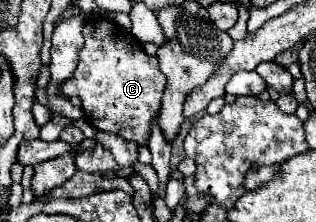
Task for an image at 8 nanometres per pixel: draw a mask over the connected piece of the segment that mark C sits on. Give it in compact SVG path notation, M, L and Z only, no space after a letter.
M87 20L83 28L85 46L79 52L79 64L71 76L71 80L65 80L61 84L61 94L65 98L79 96L83 102L83 112L89 124L93 124L101 132L113 132L119 134L125 140L135 140L141 146L145 146L151 138L151 122L157 116L161 108L161 94L165 86L163 72L157 66L157 58L143 52L143 46L135 36L127 34L119 24L113 24L111 20Z

